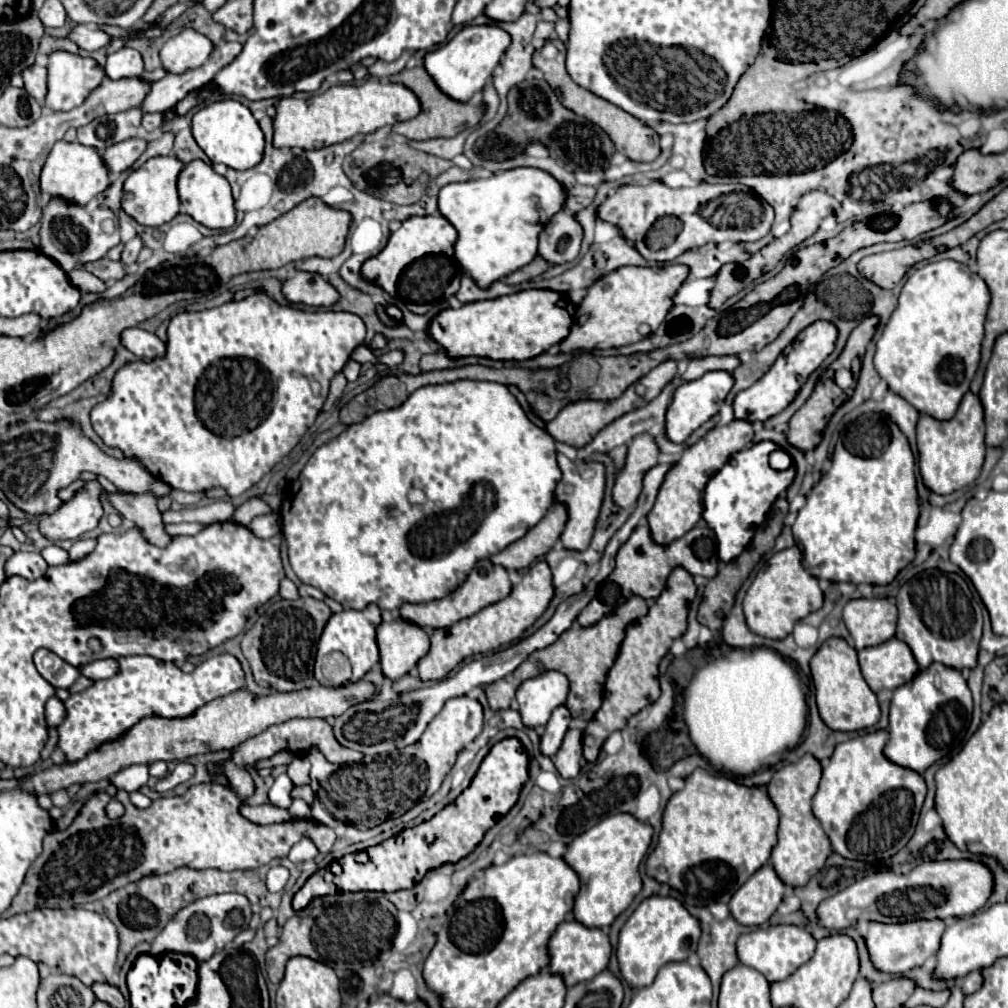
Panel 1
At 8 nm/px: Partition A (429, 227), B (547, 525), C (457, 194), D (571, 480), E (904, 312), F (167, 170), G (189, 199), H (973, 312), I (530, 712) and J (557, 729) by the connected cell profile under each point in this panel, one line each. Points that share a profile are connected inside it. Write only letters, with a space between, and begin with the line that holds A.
A
B
C
D
E H
F
G
I
J

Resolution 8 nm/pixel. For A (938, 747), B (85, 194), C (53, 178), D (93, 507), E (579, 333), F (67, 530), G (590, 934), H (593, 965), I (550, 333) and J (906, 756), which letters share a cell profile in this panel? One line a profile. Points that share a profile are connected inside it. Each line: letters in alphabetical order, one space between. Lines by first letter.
A J
B C
D F
E
G H
I

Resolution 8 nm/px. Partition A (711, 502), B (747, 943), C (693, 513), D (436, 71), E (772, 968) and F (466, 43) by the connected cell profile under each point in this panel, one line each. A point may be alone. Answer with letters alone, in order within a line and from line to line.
A
B E
C
D F

